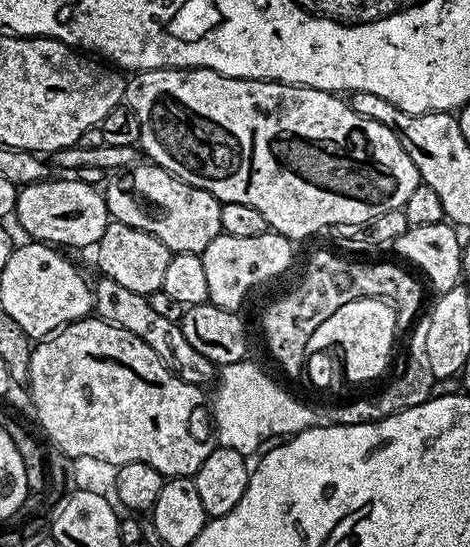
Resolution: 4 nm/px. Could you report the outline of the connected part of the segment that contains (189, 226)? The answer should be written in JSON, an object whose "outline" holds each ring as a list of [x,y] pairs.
{"outline":[[[136,164],[126,170],[114,171],[106,179],[105,197],[107,199],[107,213],[114,221],[129,224],[129,228],[141,228],[141,232],[149,232],[149,236],[157,236],[161,244],[165,244],[176,254],[202,255],[209,244],[218,234],[223,233],[221,228],[221,203],[209,192],[191,186],[180,178],[174,178],[165,168],[154,164]]]}

